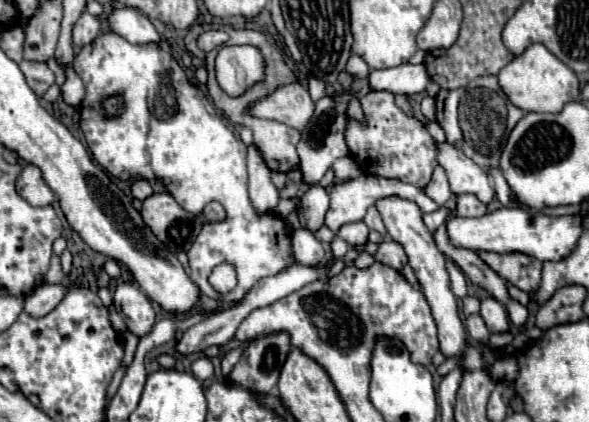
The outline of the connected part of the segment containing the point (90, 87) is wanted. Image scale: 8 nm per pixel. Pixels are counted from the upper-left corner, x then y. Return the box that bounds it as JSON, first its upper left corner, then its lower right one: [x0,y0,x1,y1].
[74,32,294,304]

